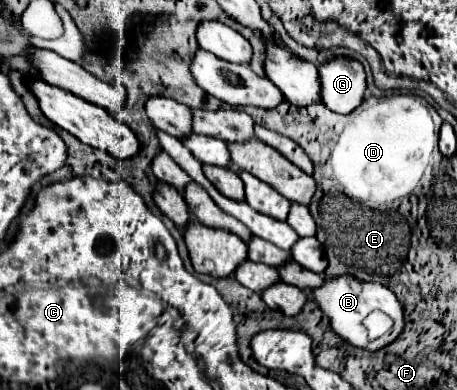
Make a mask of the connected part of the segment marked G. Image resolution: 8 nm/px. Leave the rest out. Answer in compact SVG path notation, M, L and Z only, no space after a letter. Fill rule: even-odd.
M338 57L318 67L322 83L322 103L334 113L348 115L362 105L366 95L366 73L358 61Z

